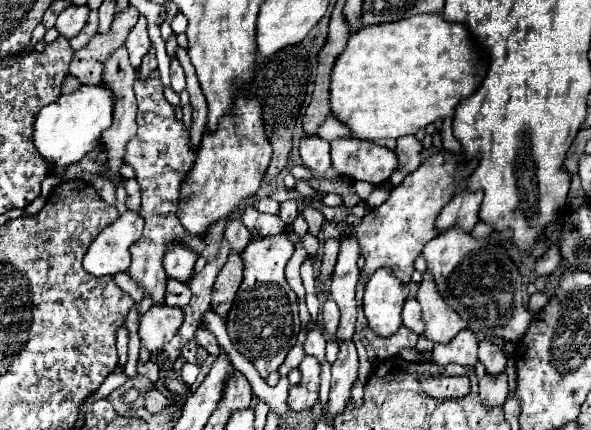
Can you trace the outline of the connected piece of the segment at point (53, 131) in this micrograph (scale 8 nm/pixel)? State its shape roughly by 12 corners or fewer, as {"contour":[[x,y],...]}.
{"contour":[[83,84],[35,116],[33,140],[61,176],[97,146],[115,100]]}

